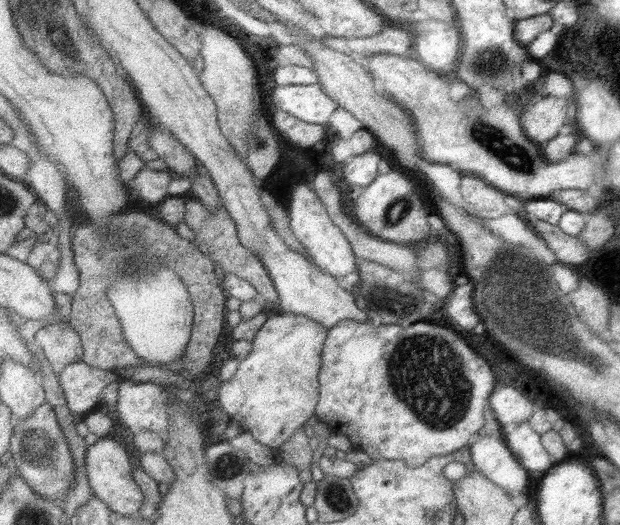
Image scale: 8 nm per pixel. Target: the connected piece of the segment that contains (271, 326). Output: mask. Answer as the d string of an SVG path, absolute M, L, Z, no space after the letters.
M285 312L269 316L251 340L251 354L239 360L235 376L221 384L217 394L221 412L225 410L229 420L237 422L257 444L271 450L285 446L317 410L321 350L327 332L329 328L305 316Z

